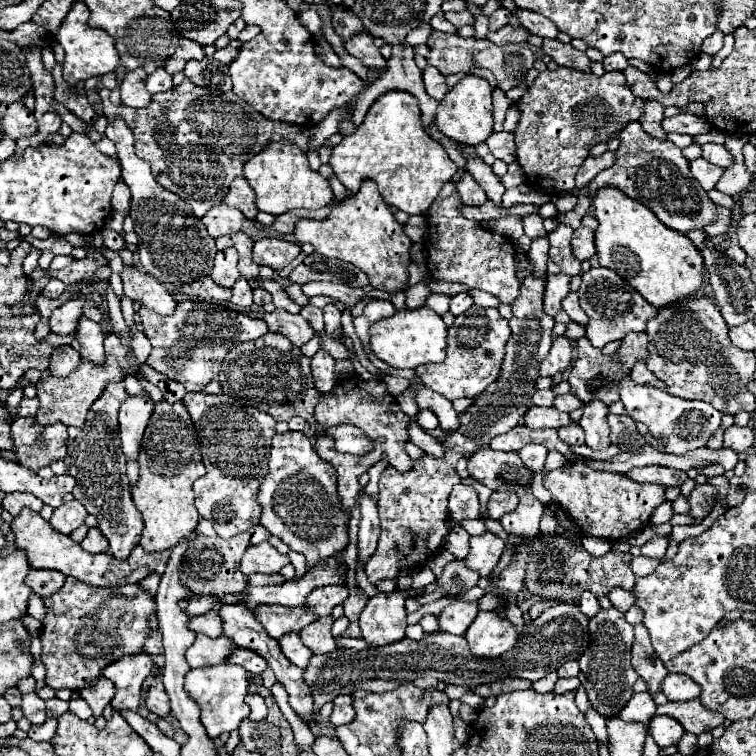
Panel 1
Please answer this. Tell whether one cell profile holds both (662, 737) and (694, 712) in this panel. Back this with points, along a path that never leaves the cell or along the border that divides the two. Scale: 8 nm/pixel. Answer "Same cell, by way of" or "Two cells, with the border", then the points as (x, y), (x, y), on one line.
Two cells, with the border (655, 715), (671, 716), (671, 718), (675, 718), (675, 720), (678, 720), (679, 724), (683, 726), (686, 732)

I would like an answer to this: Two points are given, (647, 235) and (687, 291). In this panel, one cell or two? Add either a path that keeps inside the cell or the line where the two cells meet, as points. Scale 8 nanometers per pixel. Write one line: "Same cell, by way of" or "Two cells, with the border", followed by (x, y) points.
Same cell, by way of (662, 265)

